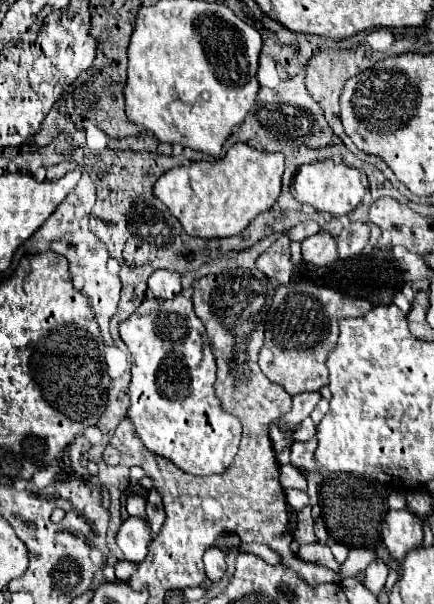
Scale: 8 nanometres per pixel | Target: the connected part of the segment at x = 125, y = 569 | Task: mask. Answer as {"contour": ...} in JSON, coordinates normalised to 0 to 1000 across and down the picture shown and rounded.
{"contour":[[[286,927],[286,930],[272,930],[272,934],[267,934],[267,957],[272,957],[276,964],[290,964],[290,960],[300,957],[300,950],[309,947],[309,940],[313,940],[313,937],[309,937],[304,930],[290,930],[290,927]]]}

